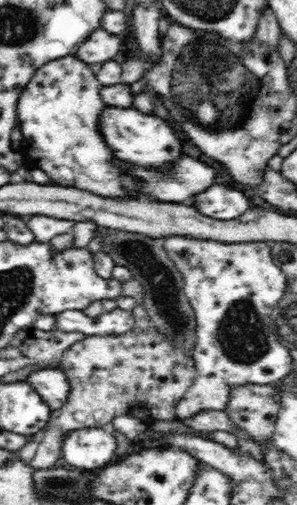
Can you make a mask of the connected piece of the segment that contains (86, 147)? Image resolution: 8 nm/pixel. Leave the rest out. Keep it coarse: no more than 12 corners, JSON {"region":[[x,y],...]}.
{"region":[[76,55],[21,91],[24,153],[48,184],[150,199],[98,130],[102,86]]}

